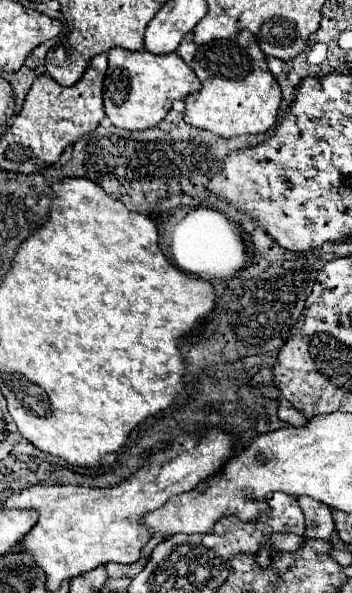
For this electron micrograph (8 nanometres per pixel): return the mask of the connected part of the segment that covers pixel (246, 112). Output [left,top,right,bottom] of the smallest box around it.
[185,31,281,137]

